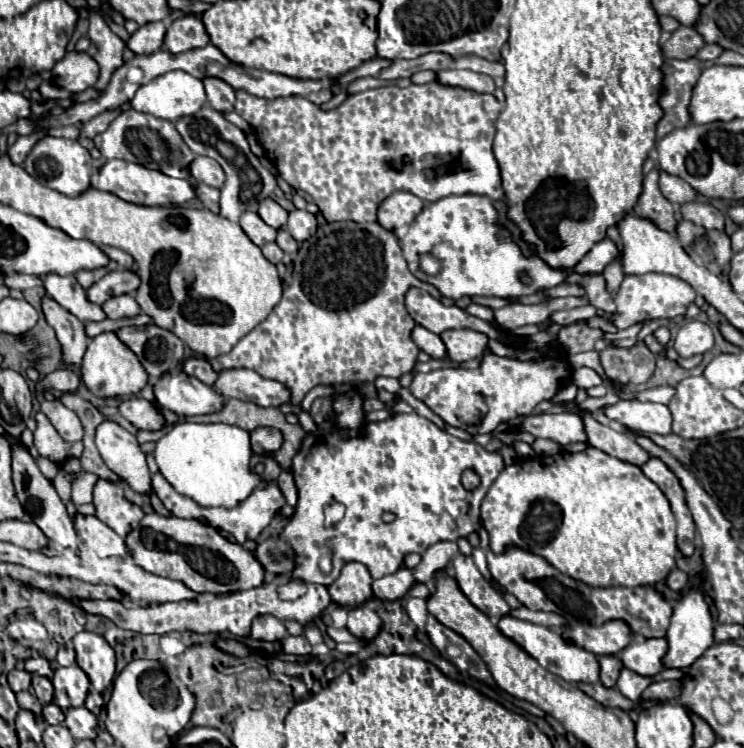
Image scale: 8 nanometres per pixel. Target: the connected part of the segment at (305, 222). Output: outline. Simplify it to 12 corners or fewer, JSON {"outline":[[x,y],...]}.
{"outline":[[292,210],[286,228],[296,242],[316,232],[316,216]]}

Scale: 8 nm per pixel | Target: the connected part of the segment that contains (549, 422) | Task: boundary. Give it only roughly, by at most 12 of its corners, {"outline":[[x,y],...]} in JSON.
{"outline":[[532,414],[518,426],[560,446],[586,442],[580,416]]}

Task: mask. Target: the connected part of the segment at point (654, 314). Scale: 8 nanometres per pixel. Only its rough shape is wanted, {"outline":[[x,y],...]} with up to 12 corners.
{"outline":[[668,274],[626,276],[616,328],[674,318],[696,300]]}

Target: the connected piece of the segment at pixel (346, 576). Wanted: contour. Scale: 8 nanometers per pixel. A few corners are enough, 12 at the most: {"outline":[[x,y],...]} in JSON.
{"outline":[[348,562],[328,592],[340,606],[372,596],[364,564]]}

